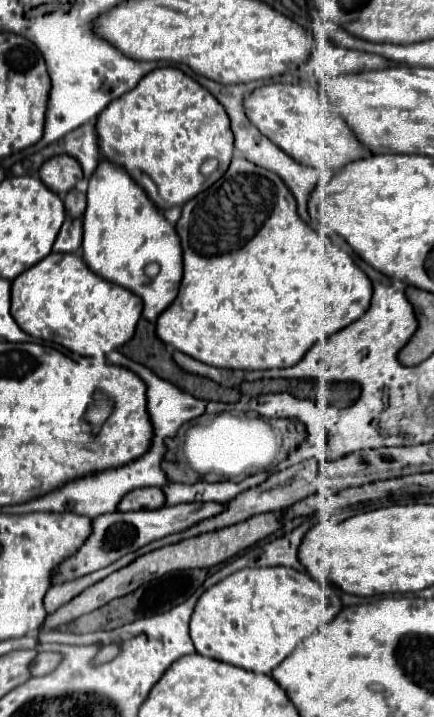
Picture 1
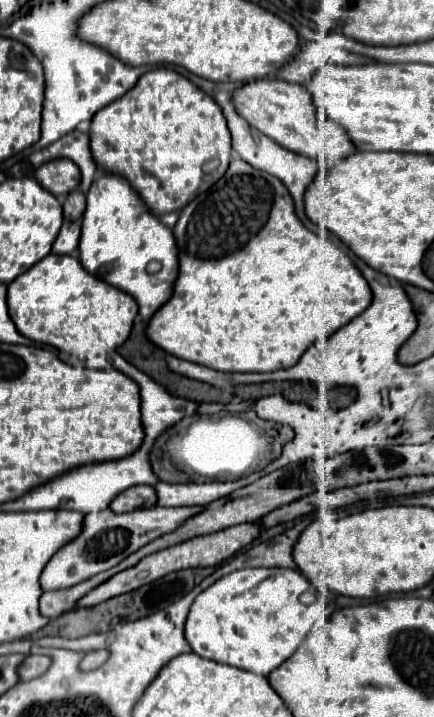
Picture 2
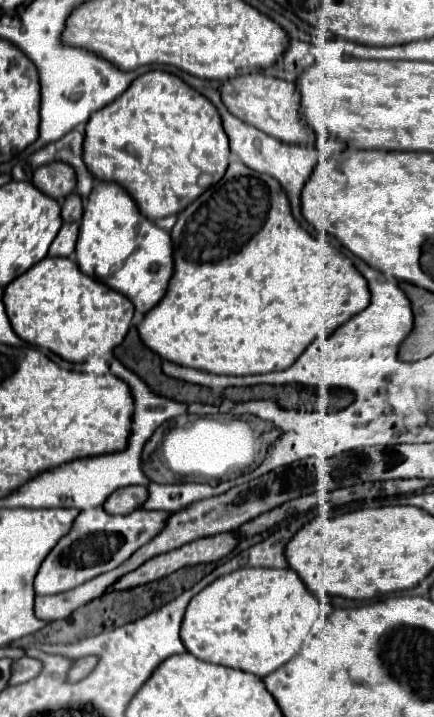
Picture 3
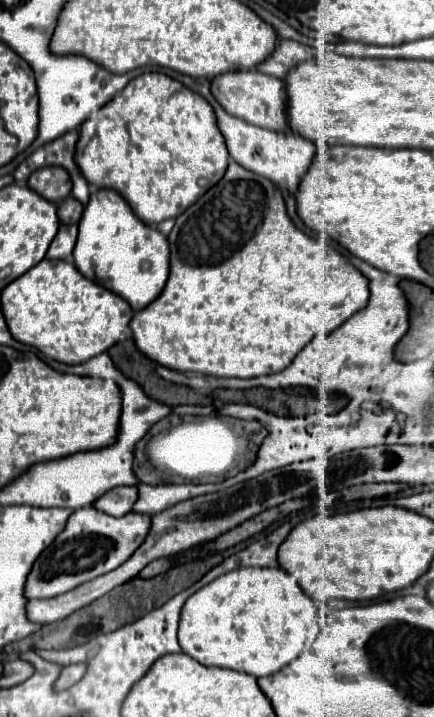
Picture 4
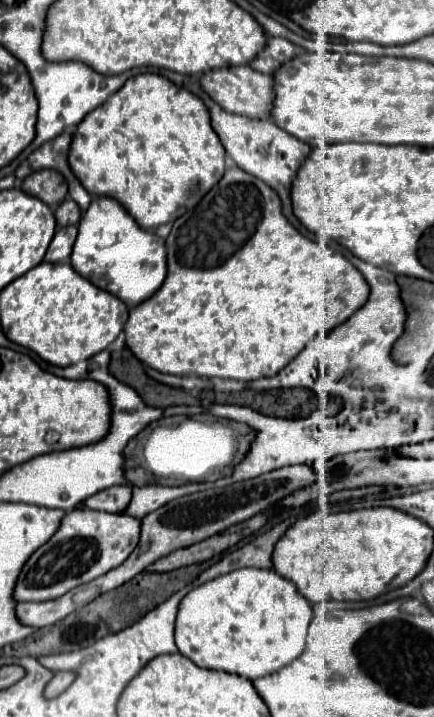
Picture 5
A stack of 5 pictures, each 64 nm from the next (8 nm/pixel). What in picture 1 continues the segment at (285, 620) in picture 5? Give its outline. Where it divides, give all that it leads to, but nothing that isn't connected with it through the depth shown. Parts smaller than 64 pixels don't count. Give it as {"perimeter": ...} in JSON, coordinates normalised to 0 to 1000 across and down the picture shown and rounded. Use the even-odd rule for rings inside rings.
{"perimeter":[[[562,792],[479,820],[442,856],[438,887],[452,909],[576,937],[622,940],[682,898],[788,854],[774,826],[677,792]]]}

